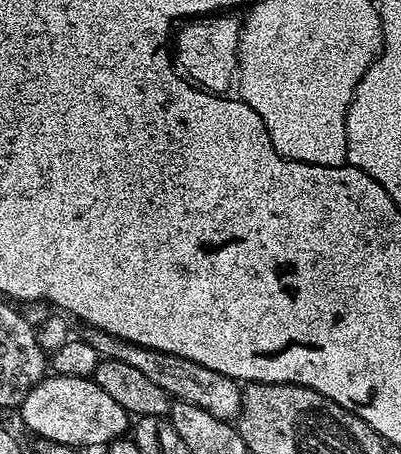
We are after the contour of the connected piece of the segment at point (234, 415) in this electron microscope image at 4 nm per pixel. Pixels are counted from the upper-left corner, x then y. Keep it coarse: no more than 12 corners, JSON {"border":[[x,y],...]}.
{"border":[[91,329],[86,342],[172,400],[238,420],[236,380]]}

